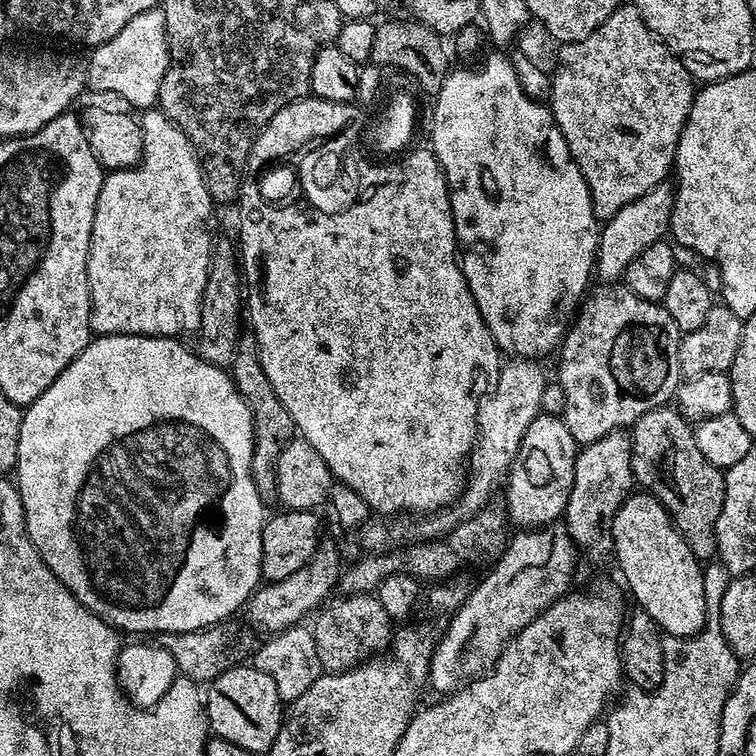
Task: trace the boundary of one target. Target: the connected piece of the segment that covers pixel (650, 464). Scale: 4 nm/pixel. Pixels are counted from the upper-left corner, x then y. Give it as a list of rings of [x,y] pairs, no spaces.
[[[675,407],[655,408],[642,414],[631,425],[630,435],[635,483],[659,500],[696,559],[711,561],[717,555],[716,527],[724,505],[724,472],[702,458],[693,425]]]

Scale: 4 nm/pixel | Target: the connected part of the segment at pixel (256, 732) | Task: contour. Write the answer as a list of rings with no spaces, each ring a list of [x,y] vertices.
[[[229,666],[221,676],[215,676],[207,685],[208,727],[219,739],[234,746],[242,746],[242,750],[266,754],[274,746],[282,723],[282,702],[278,698],[278,690],[274,690],[274,682],[270,682],[262,670],[251,666],[236,667]]]

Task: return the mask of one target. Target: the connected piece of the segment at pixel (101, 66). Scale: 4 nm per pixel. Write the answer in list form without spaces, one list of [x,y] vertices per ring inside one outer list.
[[[157,6],[138,14],[138,18],[130,18],[110,42],[100,44],[91,49],[92,61],[87,61],[87,87],[91,90],[114,90],[114,94],[122,94],[126,102],[130,102],[133,109],[148,110],[159,101],[162,78],[168,69],[168,35],[164,21],[163,7]]]

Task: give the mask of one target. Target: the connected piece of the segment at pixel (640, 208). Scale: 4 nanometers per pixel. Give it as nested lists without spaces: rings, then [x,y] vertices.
[[[671,183],[656,184],[647,192],[645,196],[639,196],[634,202],[630,202],[626,206],[622,206],[622,210],[618,210],[618,214],[614,214],[611,220],[607,221],[600,230],[600,247],[596,250],[596,263],[594,272],[597,277],[608,280],[604,282],[616,282],[623,277],[626,266],[630,266],[630,262],[634,262],[634,258],[638,258],[638,254],[642,254],[642,250],[646,250],[650,246],[654,246],[654,242],[665,239],[669,235],[670,225],[672,222],[672,207],[676,201],[676,194]]]

